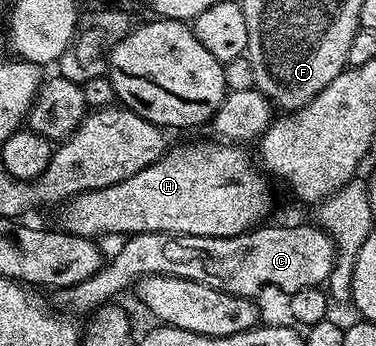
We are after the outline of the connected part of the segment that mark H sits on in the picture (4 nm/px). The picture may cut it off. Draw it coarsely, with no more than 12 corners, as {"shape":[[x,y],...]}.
{"shape":[[243,145],[169,149],[59,229],[238,236],[272,206]]}

